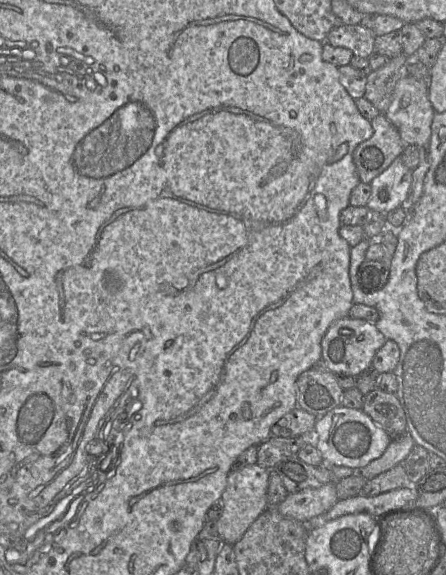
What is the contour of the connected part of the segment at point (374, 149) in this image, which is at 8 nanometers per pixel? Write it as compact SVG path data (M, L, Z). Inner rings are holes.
M379 114L370 123L372 137L360 143L353 152L360 182L365 184L387 169L406 146L397 128L384 114Z

